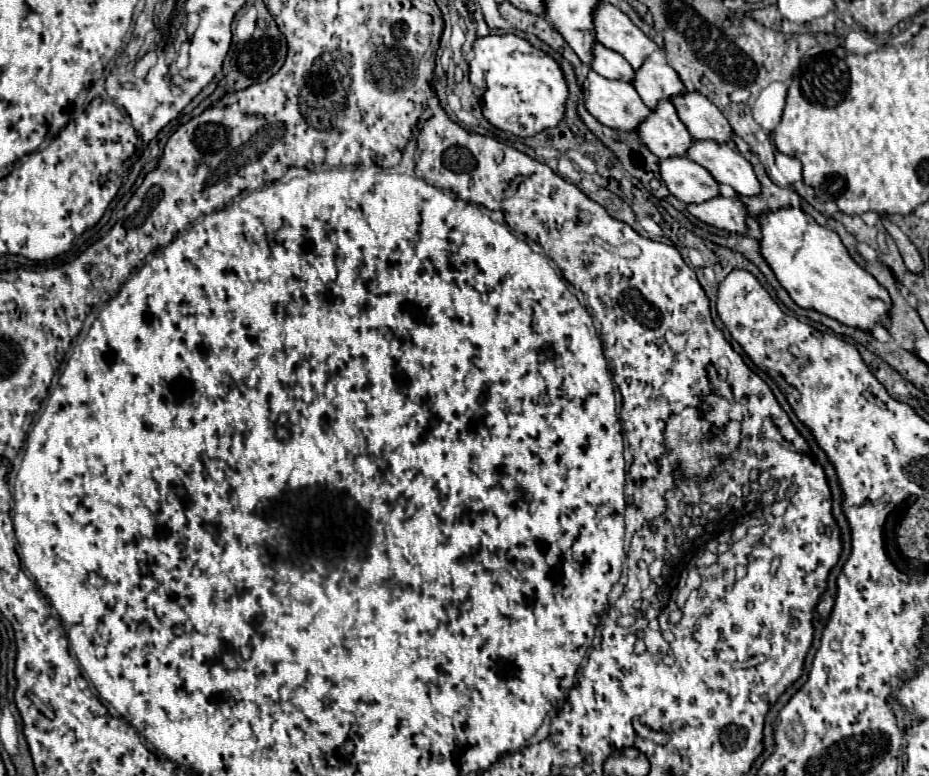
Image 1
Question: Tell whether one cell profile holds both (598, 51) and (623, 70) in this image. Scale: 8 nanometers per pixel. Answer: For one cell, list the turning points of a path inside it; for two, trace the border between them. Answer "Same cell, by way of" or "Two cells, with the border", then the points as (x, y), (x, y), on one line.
Same cell, by way of (619, 67)

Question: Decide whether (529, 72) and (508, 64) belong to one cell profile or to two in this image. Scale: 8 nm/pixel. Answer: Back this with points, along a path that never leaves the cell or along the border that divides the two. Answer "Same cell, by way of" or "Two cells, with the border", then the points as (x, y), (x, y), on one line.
Same cell, by way of (519, 70)

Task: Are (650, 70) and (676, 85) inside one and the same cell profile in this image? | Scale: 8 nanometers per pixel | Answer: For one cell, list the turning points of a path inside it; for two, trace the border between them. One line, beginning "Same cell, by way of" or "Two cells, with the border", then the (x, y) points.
Same cell, by way of (666, 74)

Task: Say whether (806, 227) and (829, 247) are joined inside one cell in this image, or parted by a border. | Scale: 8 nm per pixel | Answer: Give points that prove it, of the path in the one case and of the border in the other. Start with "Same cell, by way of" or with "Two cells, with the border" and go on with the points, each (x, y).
Same cell, by way of (816, 239)

